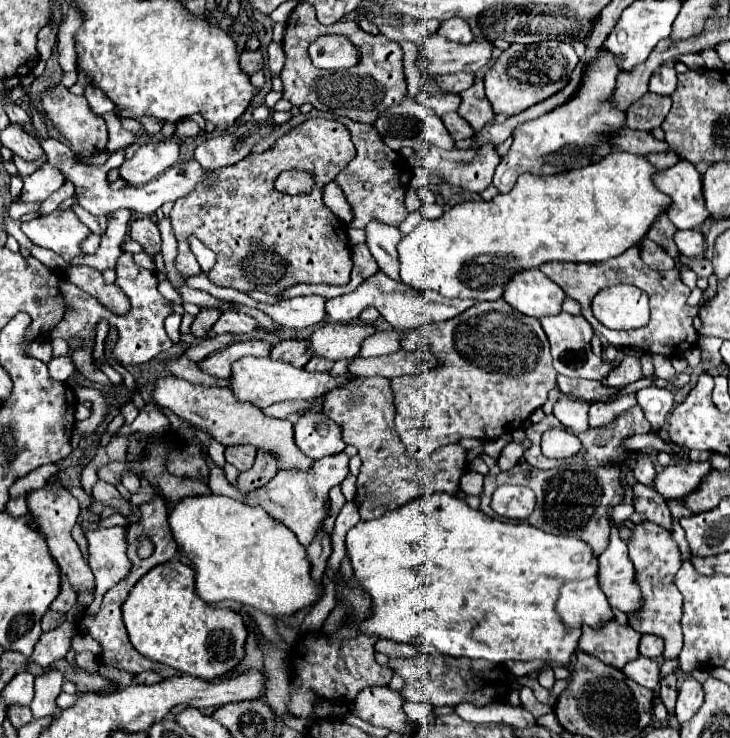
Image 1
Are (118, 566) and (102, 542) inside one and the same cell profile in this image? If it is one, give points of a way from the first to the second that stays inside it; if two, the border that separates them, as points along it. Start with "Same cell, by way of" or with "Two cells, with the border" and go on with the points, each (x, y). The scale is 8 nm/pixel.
Same cell, by way of (111, 554)

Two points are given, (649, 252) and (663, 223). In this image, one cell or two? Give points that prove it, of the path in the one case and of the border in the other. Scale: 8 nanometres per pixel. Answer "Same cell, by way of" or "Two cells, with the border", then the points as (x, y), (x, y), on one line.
Two cells, with the border (646, 237), (649, 238), (652, 242), (658, 244), (658, 246), (661, 246), (676, 261)

